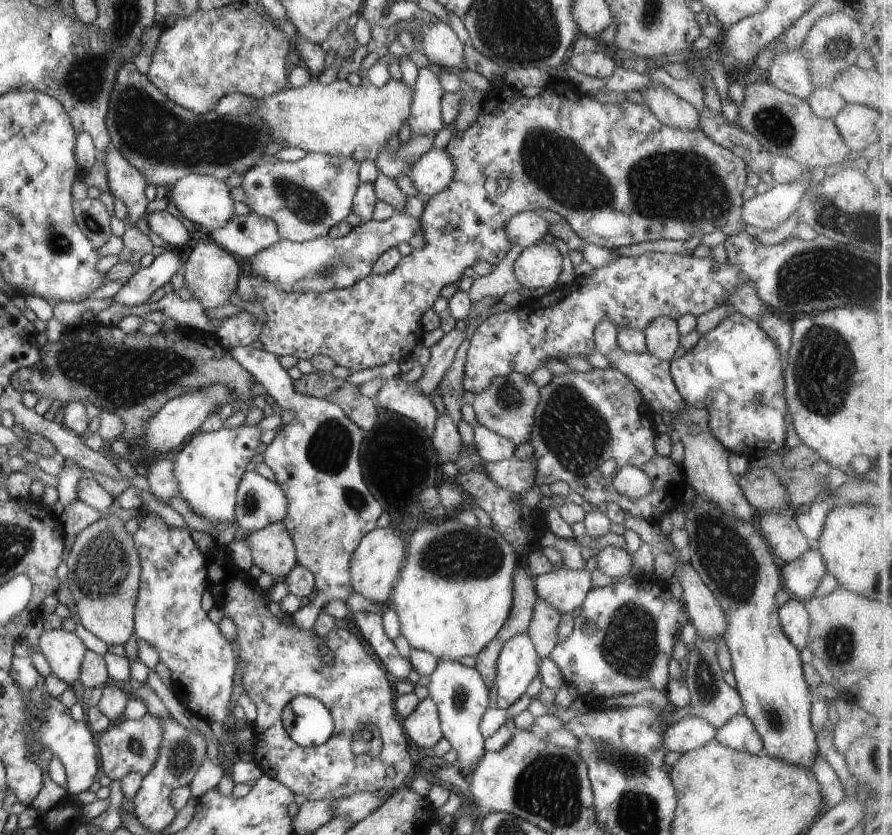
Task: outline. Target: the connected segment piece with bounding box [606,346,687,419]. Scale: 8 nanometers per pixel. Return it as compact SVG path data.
M617 346L606 358L614 364L613 368L615 370L623 372L632 381L632 384L640 391L642 398L645 400L652 414L668 412L674 419L687 407L687 404L673 383L669 369L670 363L676 356L673 356L670 361L661 361L648 352L644 354L625 353Z

